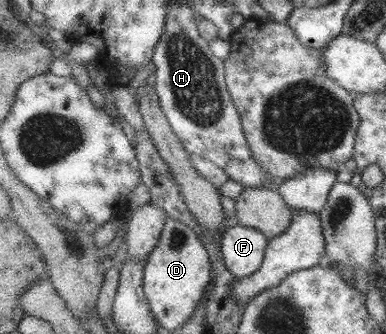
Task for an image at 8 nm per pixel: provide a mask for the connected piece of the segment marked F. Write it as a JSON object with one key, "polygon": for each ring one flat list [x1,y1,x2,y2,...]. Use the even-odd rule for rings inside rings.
{"polygon":[[240,223,228,228,221,241,227,269,238,279,253,275,262,266,270,240,258,228]]}

